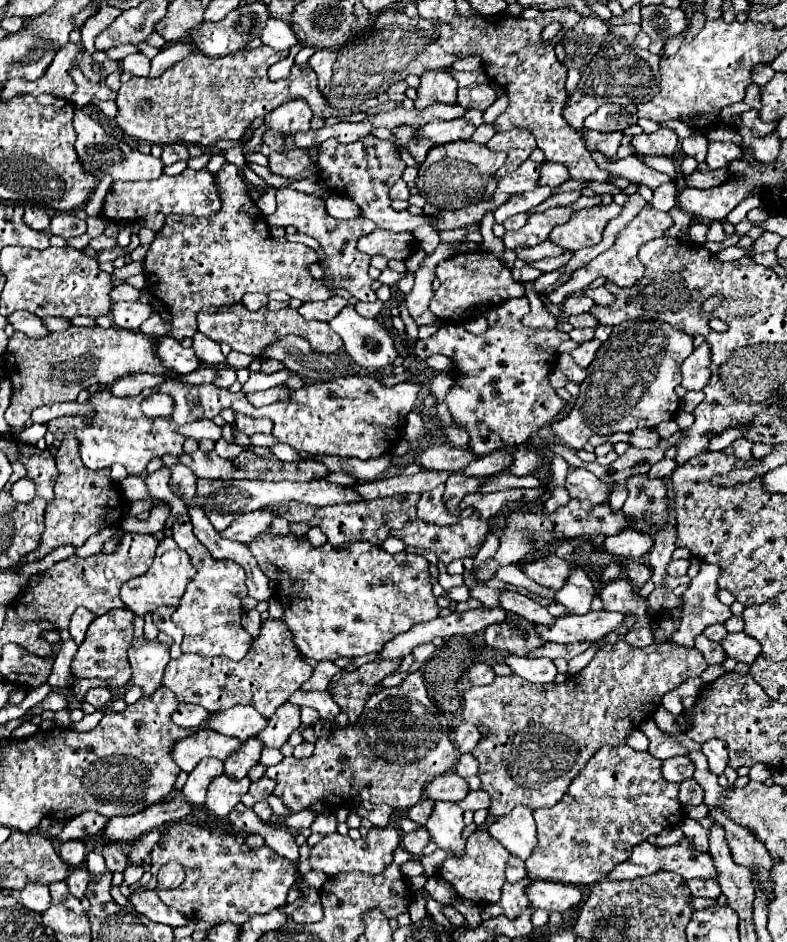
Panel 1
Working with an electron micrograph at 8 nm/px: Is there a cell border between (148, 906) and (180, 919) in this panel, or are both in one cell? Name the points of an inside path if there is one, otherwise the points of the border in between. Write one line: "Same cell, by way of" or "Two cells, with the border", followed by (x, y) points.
Same cell, by way of (153, 914)

